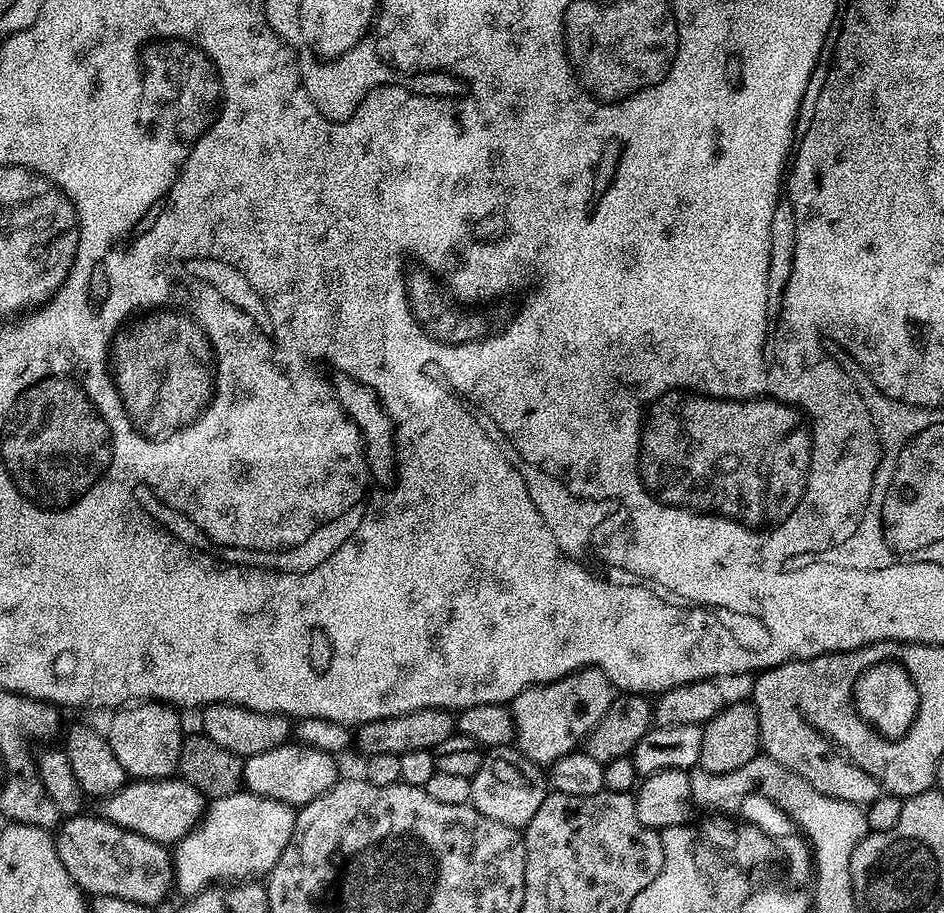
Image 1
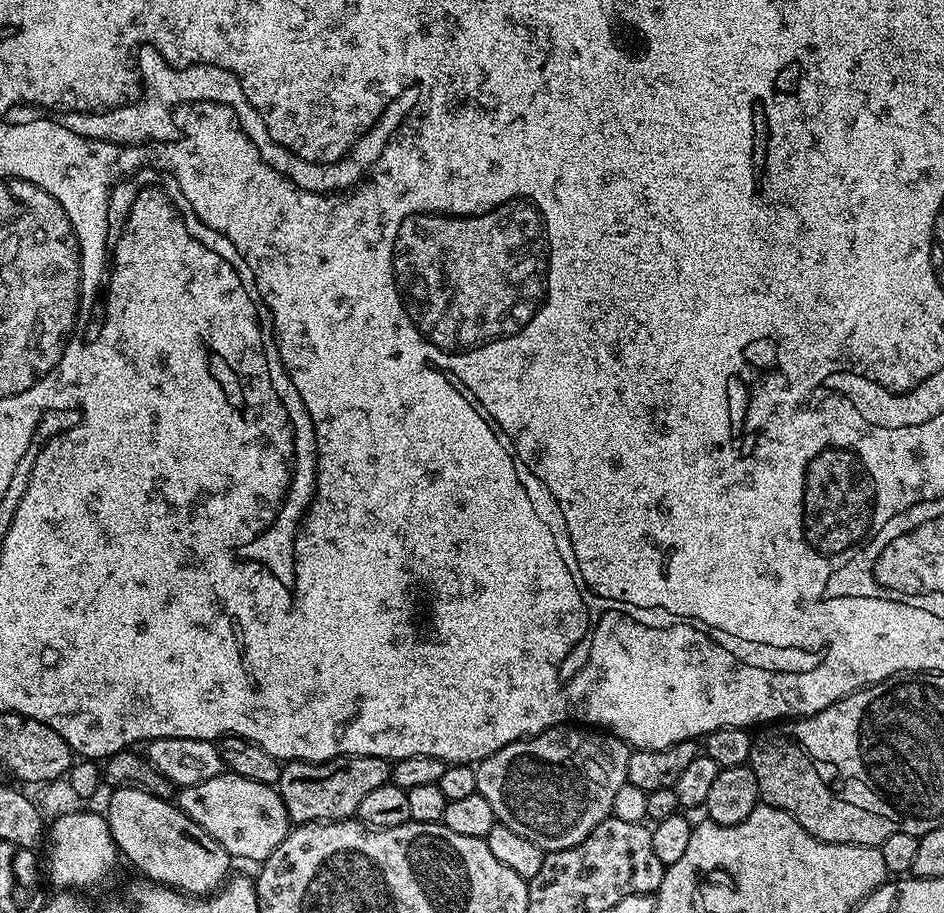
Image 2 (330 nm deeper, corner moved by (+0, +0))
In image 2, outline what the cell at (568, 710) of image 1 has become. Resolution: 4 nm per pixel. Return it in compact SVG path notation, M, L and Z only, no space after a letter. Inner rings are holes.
M584 726L547 728L537 736L527 736L525 740L502 746L502 750L479 761L475 765L476 790L486 798L486 802L490 802L490 810L494 810L497 821L514 830L514 834L522 834L522 838L534 842L534 846L546 854L566 850L570 846L578 846L578 842L582 842L598 822L612 815L614 794L628 783L626 766L632 751L627 742L619 740L611 732L589 730Z

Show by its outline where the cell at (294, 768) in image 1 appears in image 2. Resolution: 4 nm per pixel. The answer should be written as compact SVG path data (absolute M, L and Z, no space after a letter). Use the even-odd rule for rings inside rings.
M227 770L218 777L199 782L198 785L181 787L178 792L178 806L194 822L198 822L198 826L202 826L202 830L206 830L210 838L217 840L228 851L229 857L235 859L237 856L240 860L263 862L270 854L274 854L274 850L278 850L278 846L290 831L288 811L279 791L273 785L254 782L250 778L242 778Z

